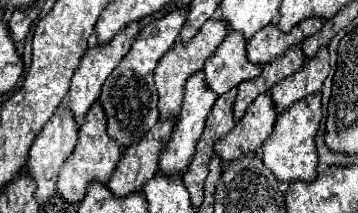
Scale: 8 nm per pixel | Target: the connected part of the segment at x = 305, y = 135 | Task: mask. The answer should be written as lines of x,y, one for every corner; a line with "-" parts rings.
321,94
307,96
299,104
293,104
287,112
281,112
271,136
261,146
263,164
275,174
279,182
295,180
315,180
317,176
317,152
315,152
315,134
321,122

